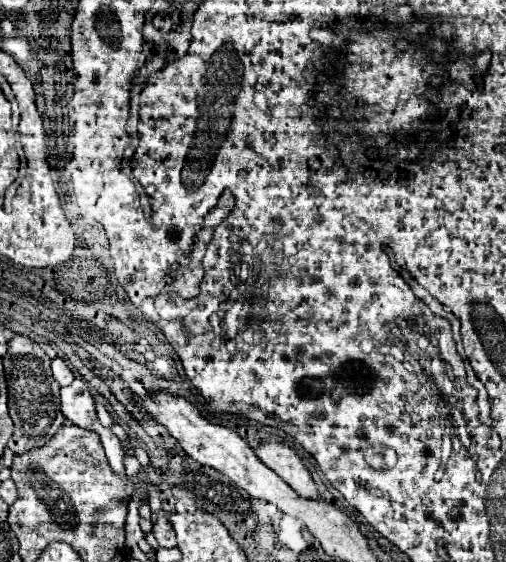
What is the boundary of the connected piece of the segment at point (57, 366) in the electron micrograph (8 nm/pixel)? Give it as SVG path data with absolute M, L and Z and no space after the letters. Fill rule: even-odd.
M54 358L54 360L52 360L52 374L54 374L54 380L56 380L60 386L72 384L72 380L74 380L72 370L64 364L62 358Z

